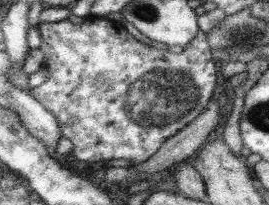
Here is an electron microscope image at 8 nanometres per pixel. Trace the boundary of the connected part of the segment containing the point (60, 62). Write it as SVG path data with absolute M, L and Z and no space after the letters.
M87 16L83 18L80 24L73 24L67 19L59 22L42 22L36 26L40 36L41 42L38 47L39 51L43 53L44 66L47 67L49 77L40 85L28 89L28 93L37 102L40 102L44 108L55 116L57 120L57 127L59 127L59 134L63 138L71 141L73 145L72 151L69 153L70 158L76 158L81 162L99 162L99 160L111 160L112 158L123 158L131 163L131 167L145 162L151 156L162 142L175 134L177 130L190 124L203 110L205 105L213 96L215 84L217 84L217 71L219 70L218 62L213 57L210 51L208 42L206 40L206 33L199 30L195 34L195 38L183 47L181 52L173 53L169 49L157 49L150 45L137 41L131 34L127 33L123 25L117 22L115 17L95 17Z

